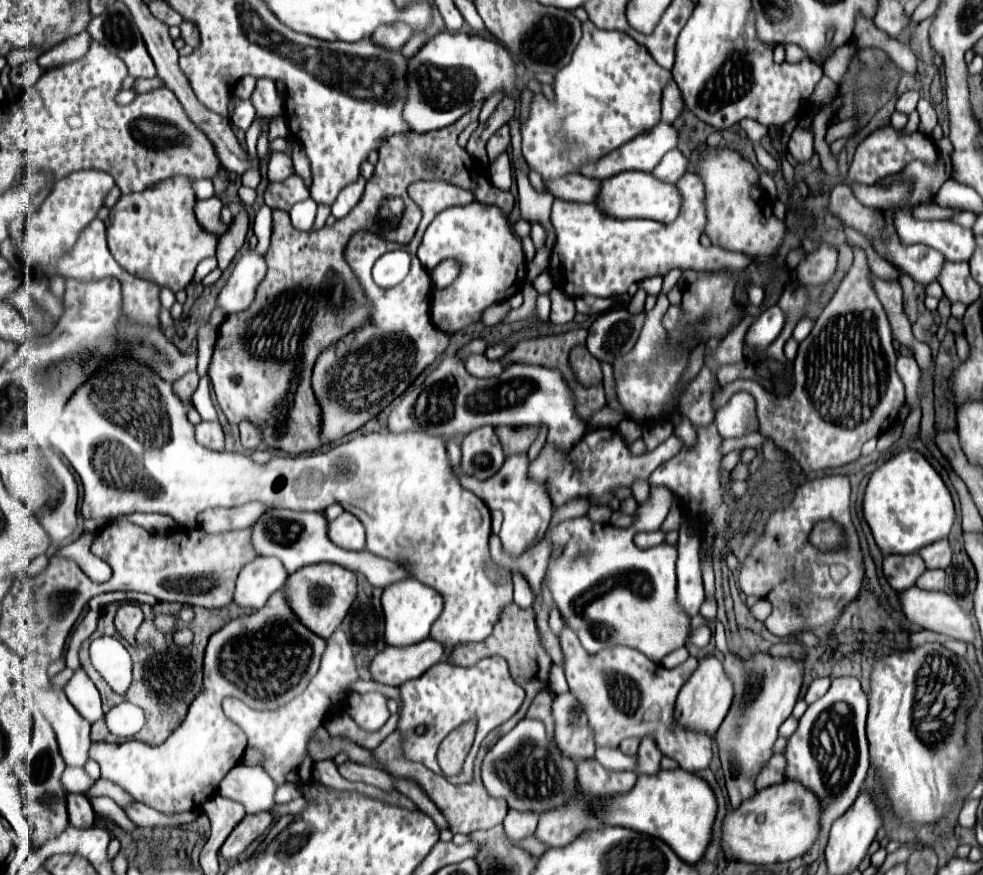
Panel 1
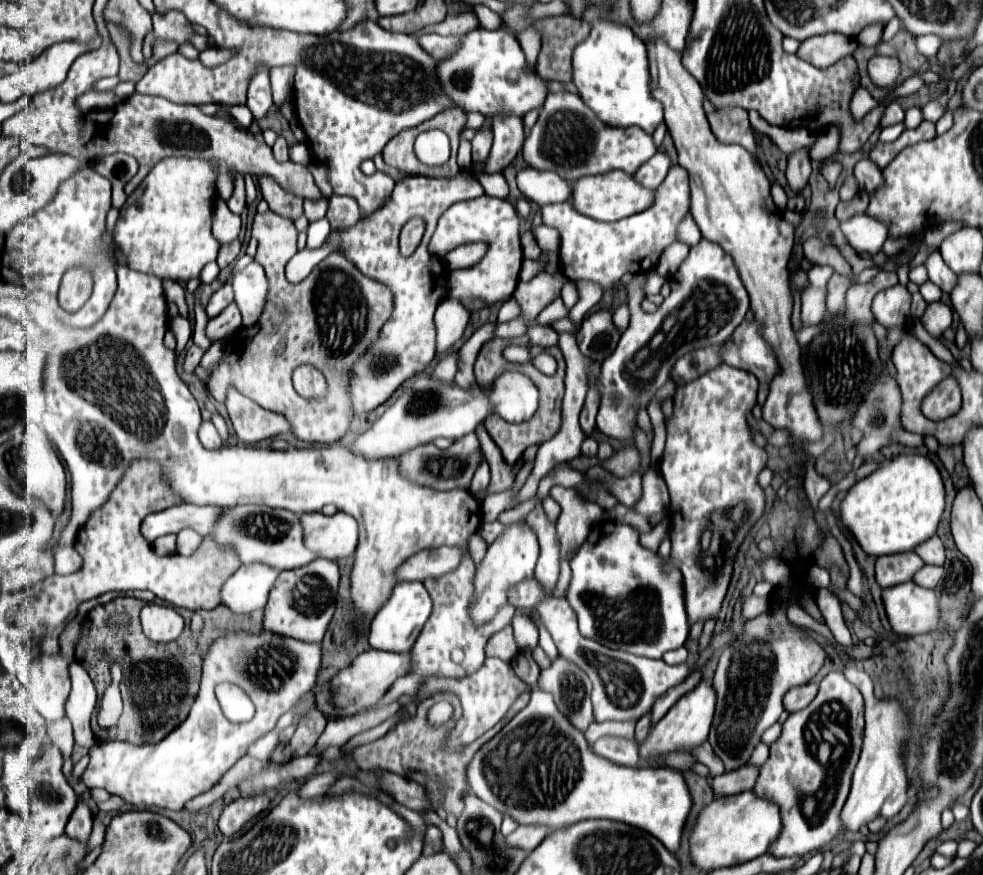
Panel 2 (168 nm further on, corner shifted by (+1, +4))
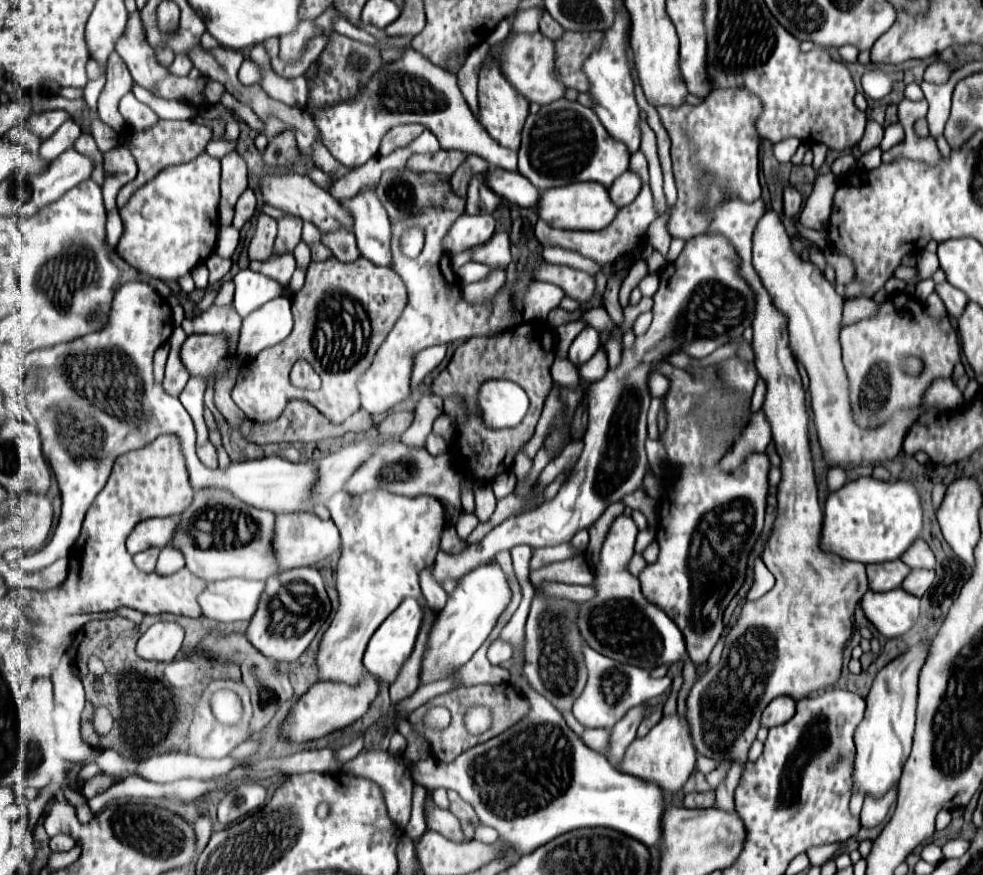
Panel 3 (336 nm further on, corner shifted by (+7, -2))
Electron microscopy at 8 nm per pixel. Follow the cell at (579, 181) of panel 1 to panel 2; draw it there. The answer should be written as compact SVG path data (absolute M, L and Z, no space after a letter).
M522 169L518 173L518 189L526 195L526 199L548 205L568 201L572 197L572 181L562 179L554 171L540 171L540 169Z

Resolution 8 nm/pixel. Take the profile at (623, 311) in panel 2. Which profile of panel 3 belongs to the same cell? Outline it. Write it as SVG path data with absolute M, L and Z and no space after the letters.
M618 335L610 337L610 341L606 343L606 353L608 353L610 369L616 369L620 365L620 359L622 359L622 343L620 343Z

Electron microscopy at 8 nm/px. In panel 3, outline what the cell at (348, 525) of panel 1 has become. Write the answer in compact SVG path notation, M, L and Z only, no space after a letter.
M300 511L300 513L280 513L276 515L274 523L274 537L272 549L278 559L280 569L294 569L294 567L308 567L314 565L334 551L340 549L340 535L334 521L324 521L316 513Z

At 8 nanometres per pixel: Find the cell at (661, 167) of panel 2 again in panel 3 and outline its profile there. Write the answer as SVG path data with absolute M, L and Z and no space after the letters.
M626 171L622 173L622 177L618 177L614 181L614 185L608 189L608 195L610 195L610 201L616 205L616 207L624 207L624 205L630 205L630 201L636 199L636 195L640 193L640 187L642 187L642 181L636 173L632 171Z

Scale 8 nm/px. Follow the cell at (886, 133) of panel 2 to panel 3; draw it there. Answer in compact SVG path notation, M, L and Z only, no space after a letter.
M874 147L872 151L868 151L866 155L862 155L860 157L860 163L866 167L866 169L874 169L874 167L878 167L882 161L880 161L880 157L882 157L882 151L880 151L880 147Z

